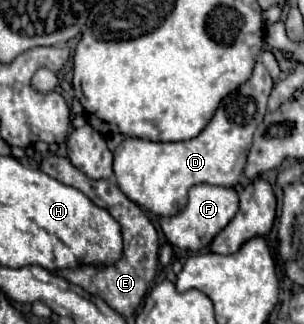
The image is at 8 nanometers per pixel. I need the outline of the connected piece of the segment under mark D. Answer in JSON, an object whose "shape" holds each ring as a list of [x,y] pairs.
{"shape":[[[262,61],[256,63],[252,77],[234,93],[222,99],[212,121],[200,135],[188,141],[154,143],[148,139],[126,137],[114,151],[114,175],[126,197],[156,215],[176,215],[186,207],[186,195],[192,185],[210,183],[234,187],[246,163],[252,145],[252,133],[266,115],[266,101],[272,91],[272,77]]]}

